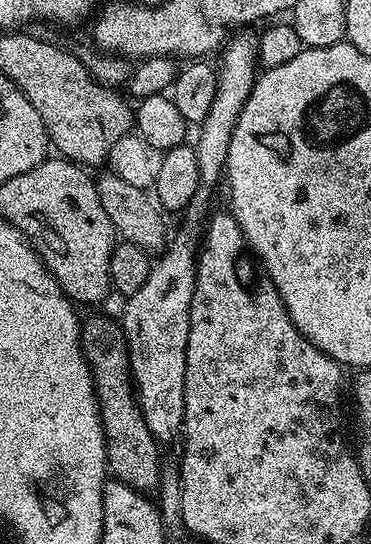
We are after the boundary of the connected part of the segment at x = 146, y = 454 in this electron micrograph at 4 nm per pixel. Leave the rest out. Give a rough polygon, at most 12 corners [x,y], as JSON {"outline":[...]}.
{"outline":[[85,320],[111,476],[155,490],[161,446],[136,401],[123,328]]}

